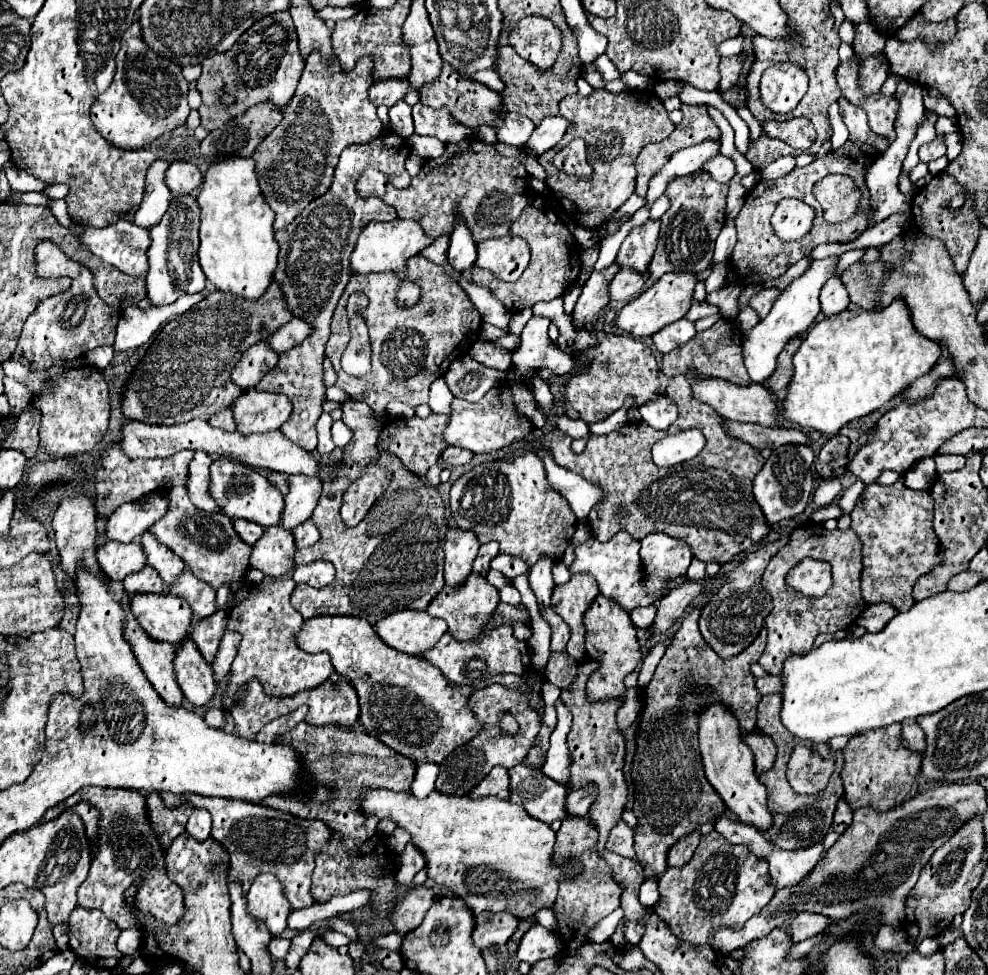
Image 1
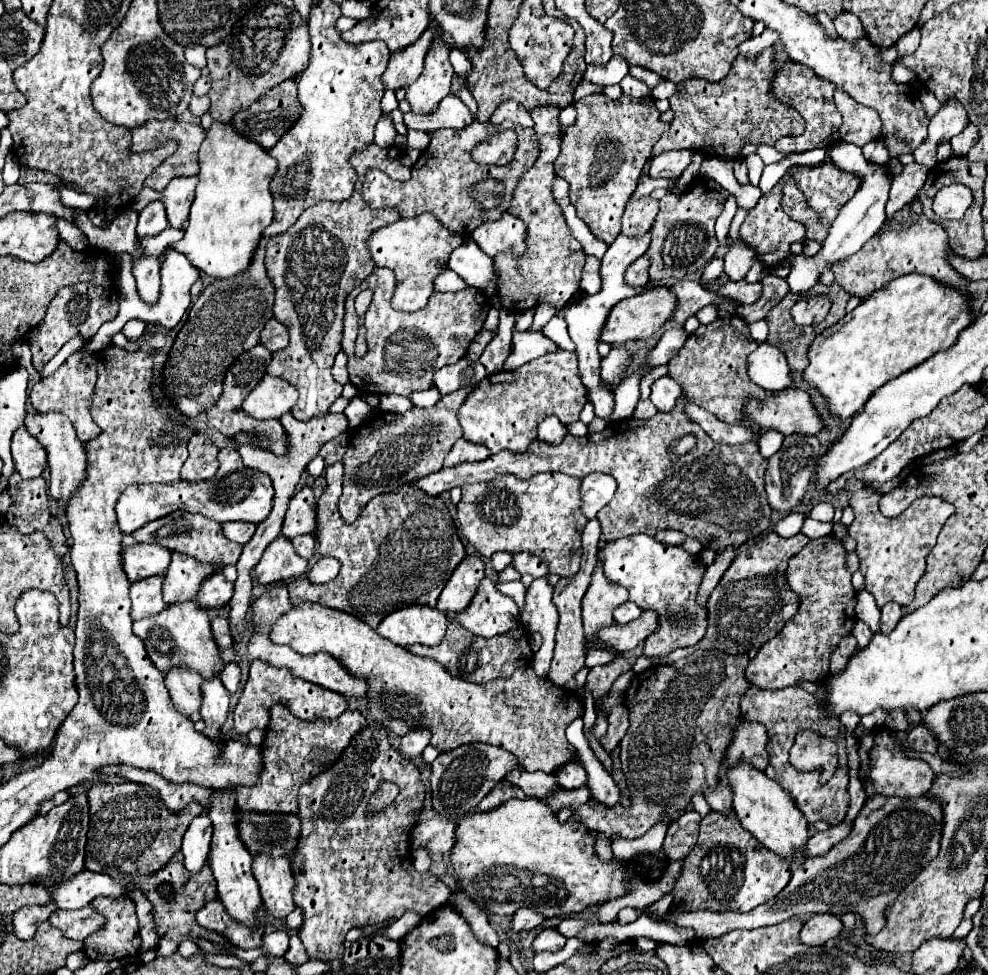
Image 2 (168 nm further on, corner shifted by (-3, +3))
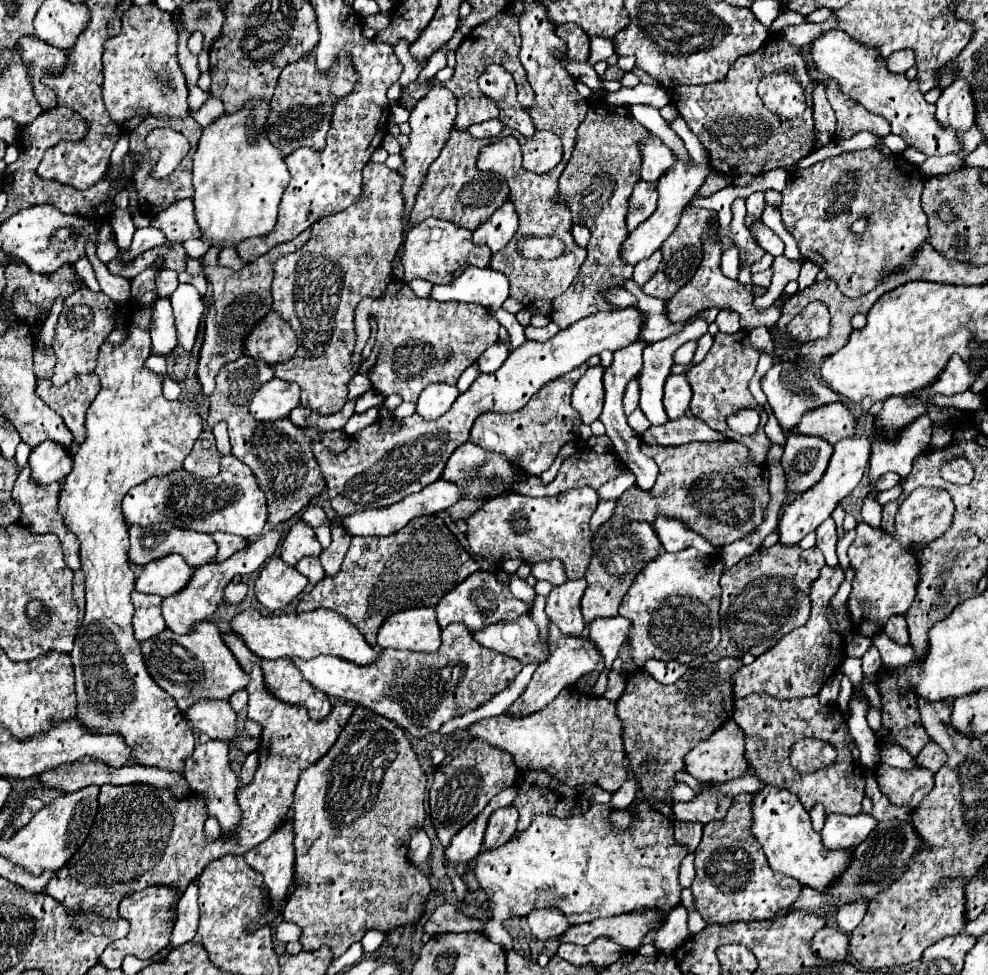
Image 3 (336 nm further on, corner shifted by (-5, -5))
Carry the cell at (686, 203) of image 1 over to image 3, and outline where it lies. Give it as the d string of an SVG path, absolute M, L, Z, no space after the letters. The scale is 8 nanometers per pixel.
M685 207L681 213L681 219L677 223L677 229L673 231L673 237L669 237L663 245L663 261L657 269L657 273L643 285L643 291L647 295L659 297L663 301L671 299L673 293L677 293L685 283L689 283L689 277L693 277L693 273L697 271L697 267L703 261L703 233L707 231L709 235L713 235L719 229L717 225L717 213L709 211L709 209L699 209L699 207Z

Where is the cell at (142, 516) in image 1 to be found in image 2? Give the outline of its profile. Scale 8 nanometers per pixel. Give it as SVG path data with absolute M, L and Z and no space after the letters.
M225 447L219 451L219 469L217 473L201 483L191 481L175 481L175 483L151 483L151 485L131 485L127 487L117 505L117 523L123 533L133 533L135 529L155 521L173 511L189 511L189 513L203 513L217 523L225 521L247 521L247 523L261 523L273 507L273 485L265 473L251 477L251 469L243 465L239 453L233 447Z

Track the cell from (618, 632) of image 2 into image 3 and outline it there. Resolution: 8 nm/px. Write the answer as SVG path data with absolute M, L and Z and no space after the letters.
M551 625L547 643L549 643L547 659L535 671L535 675L533 675L531 683L527 685L525 693L513 703L515 709L509 707L509 711L507 711L509 715L529 715L533 711L543 709L545 705L549 705L557 697L557 693L561 689L575 685L583 675L591 673L597 667L597 663L601 661L601 649L591 639L585 639L585 637L565 637L565 635L557 633L555 625Z

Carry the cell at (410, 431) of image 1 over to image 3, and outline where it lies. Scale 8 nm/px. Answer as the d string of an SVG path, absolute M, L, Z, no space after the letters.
M635 307L601 311L597 315L585 317L561 329L553 339L545 343L525 341L519 349L511 351L507 361L495 373L481 373L471 383L471 387L457 397L451 409L439 419L425 421L417 413L401 419L383 417L377 423L355 433L351 437L349 449L341 455L331 455L321 443L315 443L313 453L327 481L329 501L335 511L333 529L337 531L333 535L333 543L319 555L325 575L335 577L339 573L351 543L351 537L345 537L347 533L341 527L343 517L365 509L389 507L401 501L403 497L421 491L425 485L441 479L447 457L453 453L453 449L457 449L457 445L469 441L471 425L481 413L485 411L511 413L521 409L531 399L531 395L537 393L545 383L583 365L589 357L599 355L603 351L617 351L639 341L643 321L645 321L643 311Z

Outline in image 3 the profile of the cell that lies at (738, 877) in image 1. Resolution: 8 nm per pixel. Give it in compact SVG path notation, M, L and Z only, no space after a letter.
M743 793L737 797L737 801L731 803L727 815L719 821L711 821L703 827L703 839L695 851L695 881L691 885L693 891L693 907L699 911L699 915L707 923L733 923L733 921L761 921L771 919L779 909L789 907L801 891L801 885L783 873L775 873L757 841L749 833L751 825L751 813L749 813L749 793Z

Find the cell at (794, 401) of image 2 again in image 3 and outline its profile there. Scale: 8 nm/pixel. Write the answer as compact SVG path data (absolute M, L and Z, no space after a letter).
M835 401L807 411L793 427L793 433L821 437L835 445L841 437L849 437L855 433L855 419L851 417L845 405Z

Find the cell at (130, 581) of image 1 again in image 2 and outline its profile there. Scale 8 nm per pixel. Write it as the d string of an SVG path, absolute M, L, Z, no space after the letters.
M147 577L143 581L131 583L131 617L143 619L161 613L167 605L161 597L161 577Z

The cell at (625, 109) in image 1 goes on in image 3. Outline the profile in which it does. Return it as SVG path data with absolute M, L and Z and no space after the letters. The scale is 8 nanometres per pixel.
M609 105L589 107L585 121L577 129L577 141L571 159L559 177L559 193L567 199L571 207L573 223L585 225L591 231L591 239L587 245L587 259L581 265L581 271L575 277L573 285L553 301L551 321L555 321L561 329L583 317L613 309L613 305L609 305L599 291L619 285L625 277L631 277L633 273L633 267L621 261L619 249L627 237L627 201L633 193L635 183L641 179L643 157L639 151L639 143L647 137L649 131L639 121L635 121L625 107Z

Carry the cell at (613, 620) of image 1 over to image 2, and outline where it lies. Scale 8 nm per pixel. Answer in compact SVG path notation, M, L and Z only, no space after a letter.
M597 565L591 577L591 585L581 603L585 637L591 641L595 639L601 627L613 625L611 613L625 601L627 601L627 589L607 581L607 577L603 577L603 567Z

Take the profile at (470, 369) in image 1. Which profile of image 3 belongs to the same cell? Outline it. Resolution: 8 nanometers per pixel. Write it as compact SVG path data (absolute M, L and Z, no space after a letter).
M433 383L419 395L417 413L425 419L437 419L439 415L447 413L447 409L453 405L457 395L459 395L457 385Z

